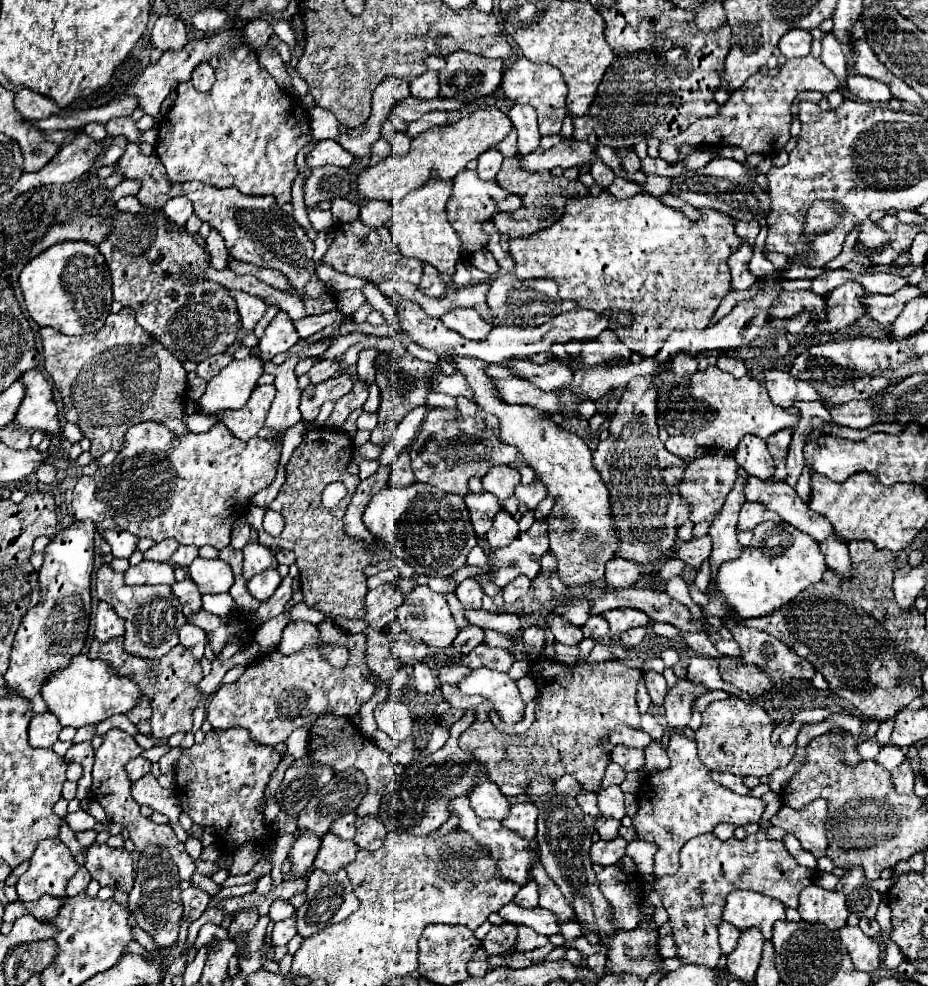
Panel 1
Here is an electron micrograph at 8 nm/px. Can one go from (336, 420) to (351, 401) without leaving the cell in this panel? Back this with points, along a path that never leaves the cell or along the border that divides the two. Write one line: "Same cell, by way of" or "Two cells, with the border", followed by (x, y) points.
Same cell, by way of (342, 409)

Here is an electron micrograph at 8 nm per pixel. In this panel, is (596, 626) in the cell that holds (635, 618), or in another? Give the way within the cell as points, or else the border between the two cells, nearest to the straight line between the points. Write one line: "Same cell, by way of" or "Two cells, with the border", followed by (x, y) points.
Two cells, with the border (602, 615), (604, 616), (604, 618), (606, 618), (607, 623), (609, 624), (610, 636)

